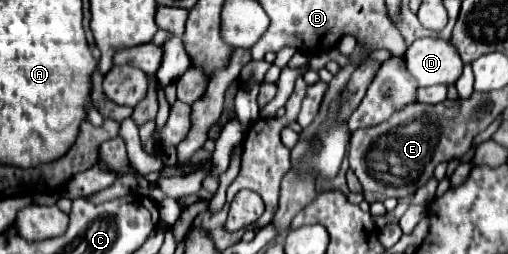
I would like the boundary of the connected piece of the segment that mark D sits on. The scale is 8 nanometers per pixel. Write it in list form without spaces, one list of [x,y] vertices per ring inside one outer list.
[[[420,38],[408,46],[406,66],[418,86],[434,86],[454,84],[462,74],[464,62],[452,42],[442,38]]]

